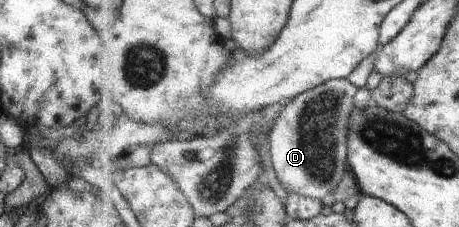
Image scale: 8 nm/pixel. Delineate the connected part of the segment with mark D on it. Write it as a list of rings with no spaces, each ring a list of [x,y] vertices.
[[[349,79],[328,81],[298,95],[275,119],[268,146],[277,177],[289,195],[320,200],[340,187],[349,171],[348,123],[357,108],[357,91]]]

